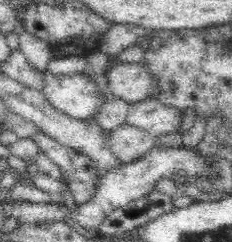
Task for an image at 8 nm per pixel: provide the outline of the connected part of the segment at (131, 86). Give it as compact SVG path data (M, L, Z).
M116 62L108 72L108 89L128 103L136 103L151 97L156 88L156 78L147 65L139 63Z

